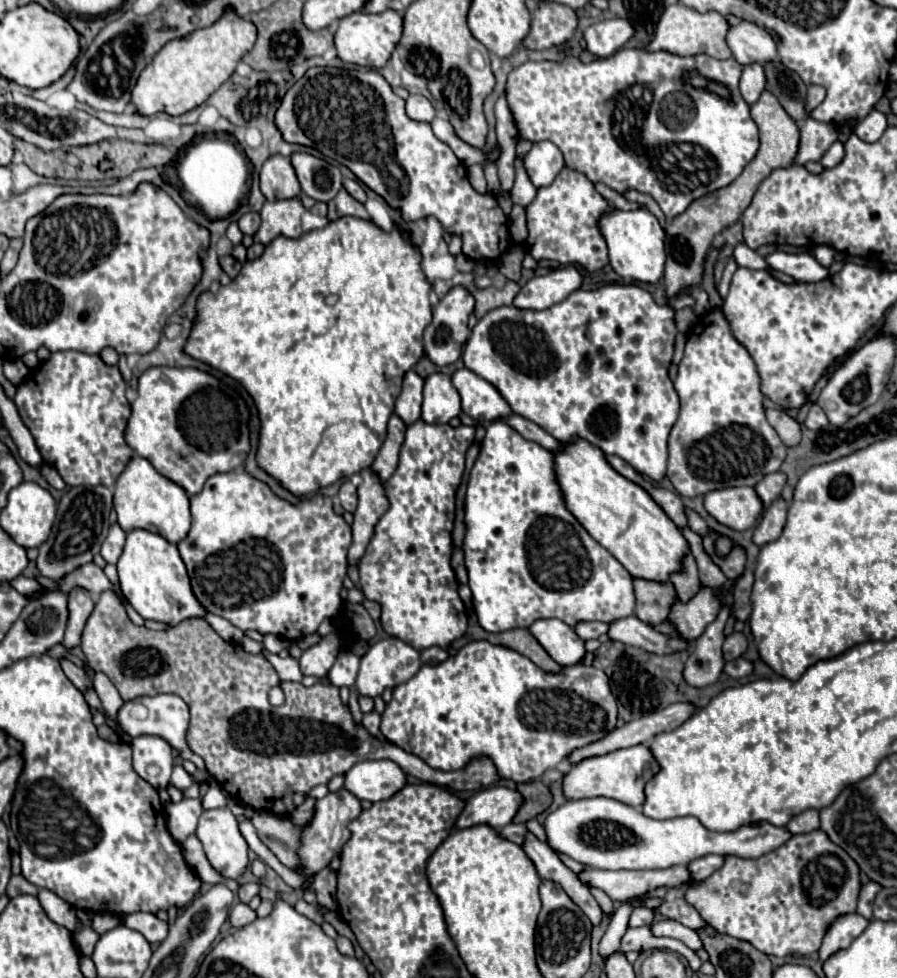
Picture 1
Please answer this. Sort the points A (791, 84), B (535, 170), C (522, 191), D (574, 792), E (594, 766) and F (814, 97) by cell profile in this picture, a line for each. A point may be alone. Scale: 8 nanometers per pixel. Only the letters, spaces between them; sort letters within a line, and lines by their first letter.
A
B
C
D E
F

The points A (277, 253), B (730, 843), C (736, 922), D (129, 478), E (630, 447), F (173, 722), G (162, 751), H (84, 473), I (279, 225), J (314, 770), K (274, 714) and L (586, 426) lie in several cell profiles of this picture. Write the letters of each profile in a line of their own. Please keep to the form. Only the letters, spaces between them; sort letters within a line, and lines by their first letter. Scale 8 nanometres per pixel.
A
B
C
D
E L
F
G
H
I
J K

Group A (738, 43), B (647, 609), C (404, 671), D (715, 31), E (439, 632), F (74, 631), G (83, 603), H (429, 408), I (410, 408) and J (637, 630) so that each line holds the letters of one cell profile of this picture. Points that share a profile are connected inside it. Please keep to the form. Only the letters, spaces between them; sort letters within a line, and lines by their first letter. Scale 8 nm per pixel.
A
B
C
D
E
F G
H
I
J

